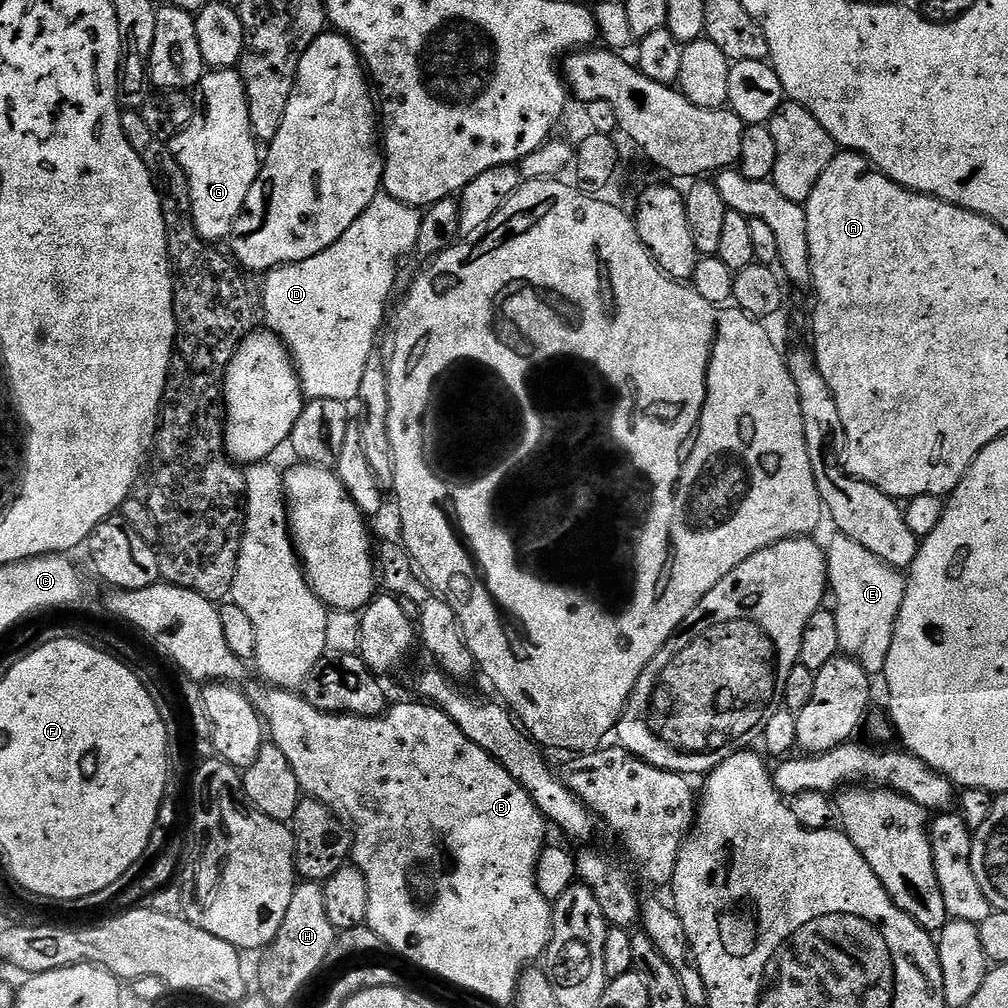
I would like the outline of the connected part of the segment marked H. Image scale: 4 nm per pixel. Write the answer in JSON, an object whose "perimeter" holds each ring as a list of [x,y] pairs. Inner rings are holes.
{"perimeter":[[[316,882],[297,883],[294,894],[290,898],[290,907],[286,909],[286,918],[282,918],[282,926],[278,930],[278,934],[261,955],[265,956],[260,960],[259,995],[272,1006],[290,1003],[319,974],[320,967],[328,964],[328,955],[334,946],[337,935],[337,930],[330,922],[330,918],[326,918],[326,898],[323,887]]]}

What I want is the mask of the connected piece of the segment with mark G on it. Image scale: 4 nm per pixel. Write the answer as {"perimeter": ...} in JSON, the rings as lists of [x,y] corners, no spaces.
{"perimeter":[[[218,68],[205,71],[198,85],[198,107],[183,132],[170,141],[172,156],[180,163],[192,195],[190,211],[198,234],[209,242],[227,241],[244,210],[244,203],[260,172],[262,152],[252,134],[250,110],[239,71]]]}

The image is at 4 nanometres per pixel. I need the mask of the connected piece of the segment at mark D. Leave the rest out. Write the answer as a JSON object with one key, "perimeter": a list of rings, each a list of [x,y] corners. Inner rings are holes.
{"perimeter":[[[381,194],[372,199],[354,226],[350,226],[350,230],[346,230],[346,234],[342,234],[334,246],[322,250],[322,254],[314,254],[314,258],[281,264],[263,277],[267,327],[287,346],[300,376],[300,389],[308,400],[356,400],[366,362],[377,351],[376,335],[384,324],[384,311],[388,308],[388,299],[396,284],[400,259],[415,253],[418,226],[422,226],[421,209],[398,202],[393,196]]]}

